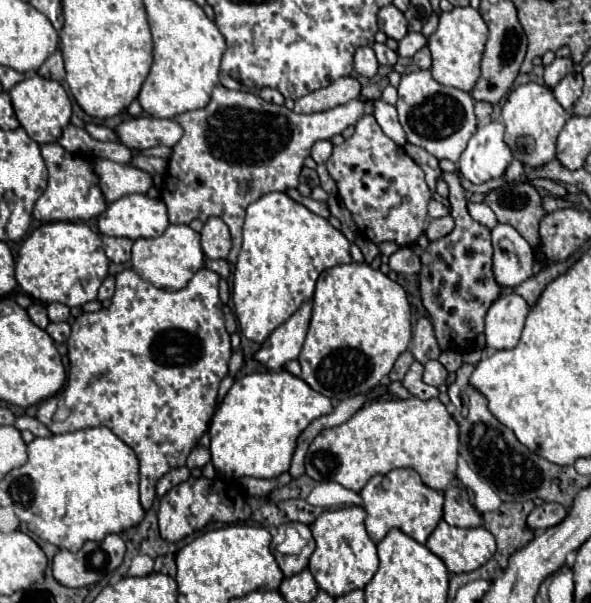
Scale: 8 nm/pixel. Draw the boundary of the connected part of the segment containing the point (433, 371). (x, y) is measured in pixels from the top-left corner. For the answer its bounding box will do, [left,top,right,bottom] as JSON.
[424,361,448,387]

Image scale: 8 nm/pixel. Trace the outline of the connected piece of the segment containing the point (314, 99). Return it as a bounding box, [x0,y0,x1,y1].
[294,77,360,113]

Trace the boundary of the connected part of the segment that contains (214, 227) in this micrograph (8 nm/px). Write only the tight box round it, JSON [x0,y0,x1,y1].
[202,217,232,259]

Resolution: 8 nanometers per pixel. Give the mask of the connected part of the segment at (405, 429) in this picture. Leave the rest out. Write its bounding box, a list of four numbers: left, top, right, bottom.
[306,397,458,491]

